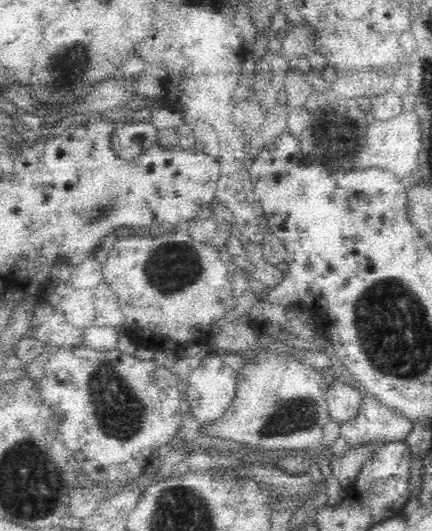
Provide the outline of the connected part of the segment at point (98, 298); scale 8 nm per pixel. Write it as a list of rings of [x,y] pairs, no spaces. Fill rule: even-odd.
[[[104,282],[100,283],[93,291],[95,308],[93,325],[98,327],[112,326],[124,330],[125,315],[115,291],[112,291],[112,288]]]

